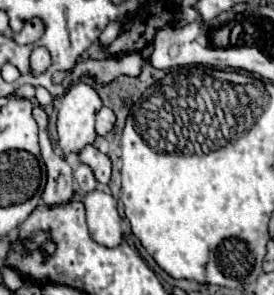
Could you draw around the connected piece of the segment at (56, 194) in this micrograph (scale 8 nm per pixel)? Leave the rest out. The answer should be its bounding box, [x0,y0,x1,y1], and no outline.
[34,105,74,207]

